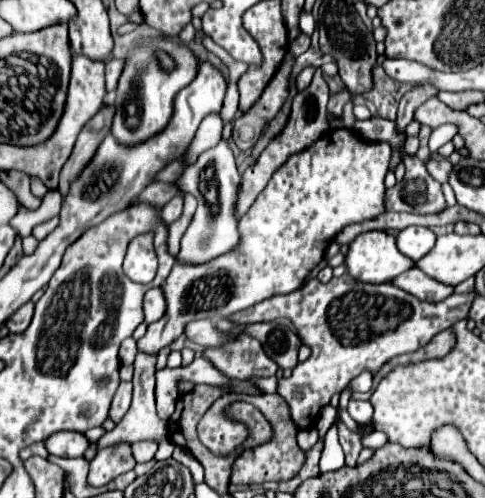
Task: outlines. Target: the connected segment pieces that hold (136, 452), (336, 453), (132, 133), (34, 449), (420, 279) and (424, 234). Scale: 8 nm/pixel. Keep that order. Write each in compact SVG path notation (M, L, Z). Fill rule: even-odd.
M138 441L138 443L132 443L132 455L136 459L136 463L146 463L154 457L156 453L156 443L154 441Z
M337 415L334 425L326 433L326 445L324 445L324 453L320 459L320 473L334 471L334 469L340 469L344 465L344 451L338 443L338 420L339 416Z
M146 39L136 51L132 51L126 59L124 73L118 81L118 97L116 97L116 117L112 123L114 139L122 145L138 145L146 139L152 139L158 131L164 131L172 119L174 113L174 97L180 89L184 89L198 71L198 59L184 47L176 45L168 39ZM156 49L162 49L170 53L176 61L176 69L166 73L158 67L154 53Z
M34 443L34 445L30 445L30 447L26 447L26 449L22 449L20 451L20 457L26 461L28 457L32 457L32 455L40 455L40 457L48 457L50 453L46 451L46 445L44 443Z
M412 267L410 271L398 275L392 283L396 287L404 289L406 293L414 295L420 301L444 301L446 297L450 297L454 293L452 285L444 285L440 281L434 281L418 267Z
M406 227L398 233L398 249L412 261L422 259L436 243L436 235L426 227Z

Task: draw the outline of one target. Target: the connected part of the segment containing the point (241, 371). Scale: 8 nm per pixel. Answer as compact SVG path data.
M244 333L222 349L206 349L204 355L232 379L272 377L278 371L278 365L266 357L262 345Z

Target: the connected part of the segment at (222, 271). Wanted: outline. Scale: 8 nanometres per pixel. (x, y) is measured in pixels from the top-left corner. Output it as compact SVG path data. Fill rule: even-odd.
M336 127L328 129L322 139L312 143L294 157L286 159L286 163L272 175L270 183L256 197L250 211L240 219L238 233L240 243L234 251L226 255L218 255L218 259L210 259L210 263L190 265L190 263L174 263L172 273L162 285L166 299L166 315L156 323L148 325L146 335L138 341L138 351L156 353L162 347L176 341L186 325L196 319L226 319L238 311L260 303L262 299L270 299L274 295L286 295L302 287L306 277L318 267L324 259L324 251L330 241L342 231L342 227L350 223L360 223L366 219L374 219L384 211L384 177L388 173L388 161L392 155L392 147L386 141L368 141L358 131Z

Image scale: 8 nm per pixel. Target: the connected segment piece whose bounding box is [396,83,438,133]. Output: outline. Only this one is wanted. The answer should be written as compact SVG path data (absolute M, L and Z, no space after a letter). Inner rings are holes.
M422 83L422 85L416 85L414 89L410 89L402 101L400 101L400 111L398 111L398 117L396 117L396 131L398 133L404 133L406 125L414 119L414 111L430 97L434 97L438 91L428 85L428 83Z

